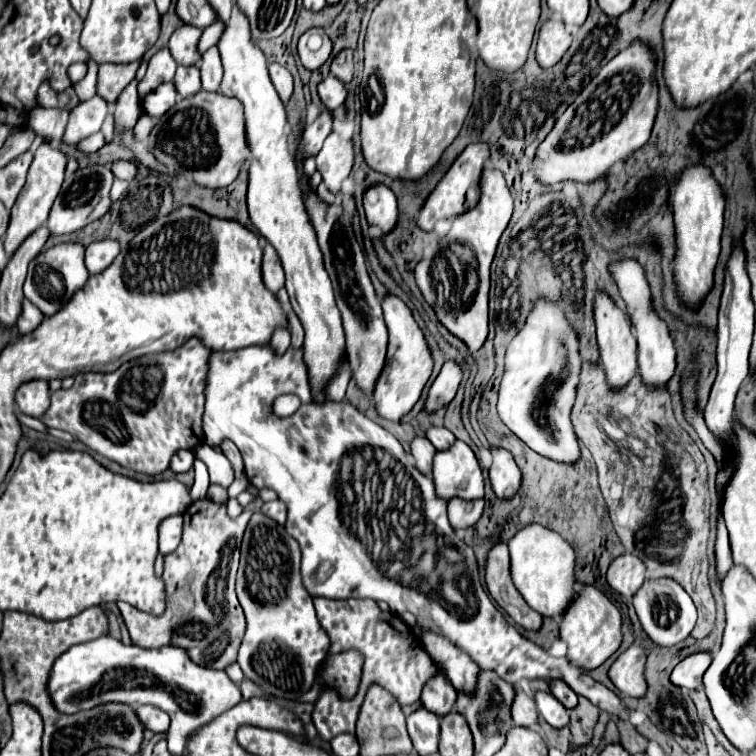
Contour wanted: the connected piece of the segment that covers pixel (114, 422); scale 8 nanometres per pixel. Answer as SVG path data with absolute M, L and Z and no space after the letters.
M191 337L185 341L185 345L173 351L137 357L123 363L113 373L79 373L71 389L53 393L51 407L45 417L41 417L41 421L53 429L73 433L79 441L87 443L93 453L101 453L127 469L157 475L169 467L171 457L179 449L193 449L203 441L201 415L205 405L203 391L209 353L211 351L205 349L197 337Z

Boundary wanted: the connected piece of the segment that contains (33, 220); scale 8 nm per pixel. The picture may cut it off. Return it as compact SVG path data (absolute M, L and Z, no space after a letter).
M43 141L37 151L35 151L35 159L29 167L29 175L27 175L27 183L21 189L13 209L11 209L11 221L9 221L9 229L7 229L7 237L5 237L5 251L7 255L11 255L23 241L25 237L29 237L31 231L39 229L51 211L51 205L55 201L55 197L61 191L63 185L63 175L65 175L65 165L67 165L67 155L61 149L55 149L53 143Z

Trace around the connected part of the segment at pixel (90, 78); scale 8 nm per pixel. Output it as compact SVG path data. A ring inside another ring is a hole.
M89 59L87 65L89 65L89 75L85 77L85 81L81 81L81 85L75 85L75 87L73 87L81 101L91 99L91 97L95 95L95 85L97 85L97 63Z

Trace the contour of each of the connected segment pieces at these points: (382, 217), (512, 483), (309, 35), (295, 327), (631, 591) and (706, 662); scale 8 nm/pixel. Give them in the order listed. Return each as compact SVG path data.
M383 183L371 185L365 191L363 207L365 207L369 225L379 227L383 233L389 233L395 229L399 209L397 209L397 199L387 185L383 185Z
M491 449L493 465L489 469L489 479L493 491L499 499L511 499L521 489L521 469L517 467L513 455L505 449Z
M309 29L299 39L299 59L305 69L319 69L331 55L331 39L323 29Z
M291 311L291 313L287 313L287 317L289 317L289 331L291 331L291 345L293 345L293 349L301 349L301 345L303 345L303 327L301 327L301 321L297 319L297 315Z
M629 553L619 555L607 571L607 583L611 585L611 589L615 589L627 599L631 599L637 593L643 581L645 581L645 565L641 559Z
M693 653L683 659L671 673L673 685L681 689L699 689L703 687L703 673L711 665L711 653Z

